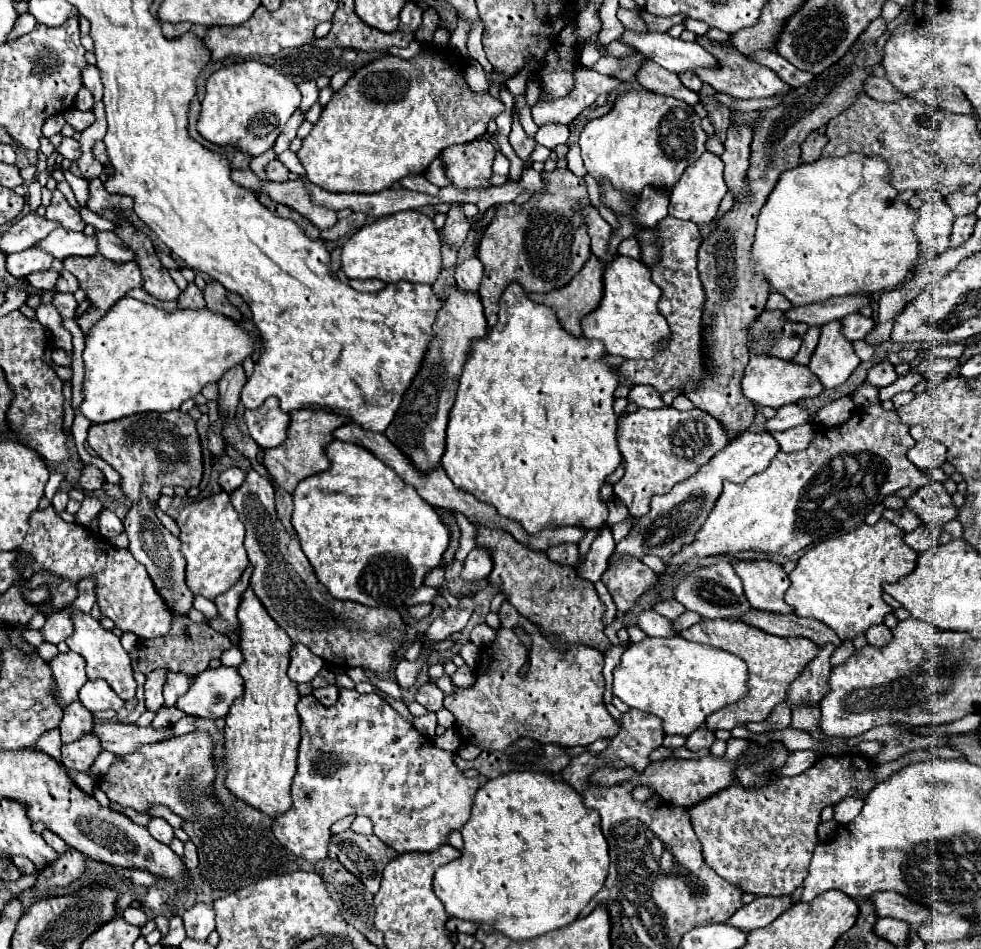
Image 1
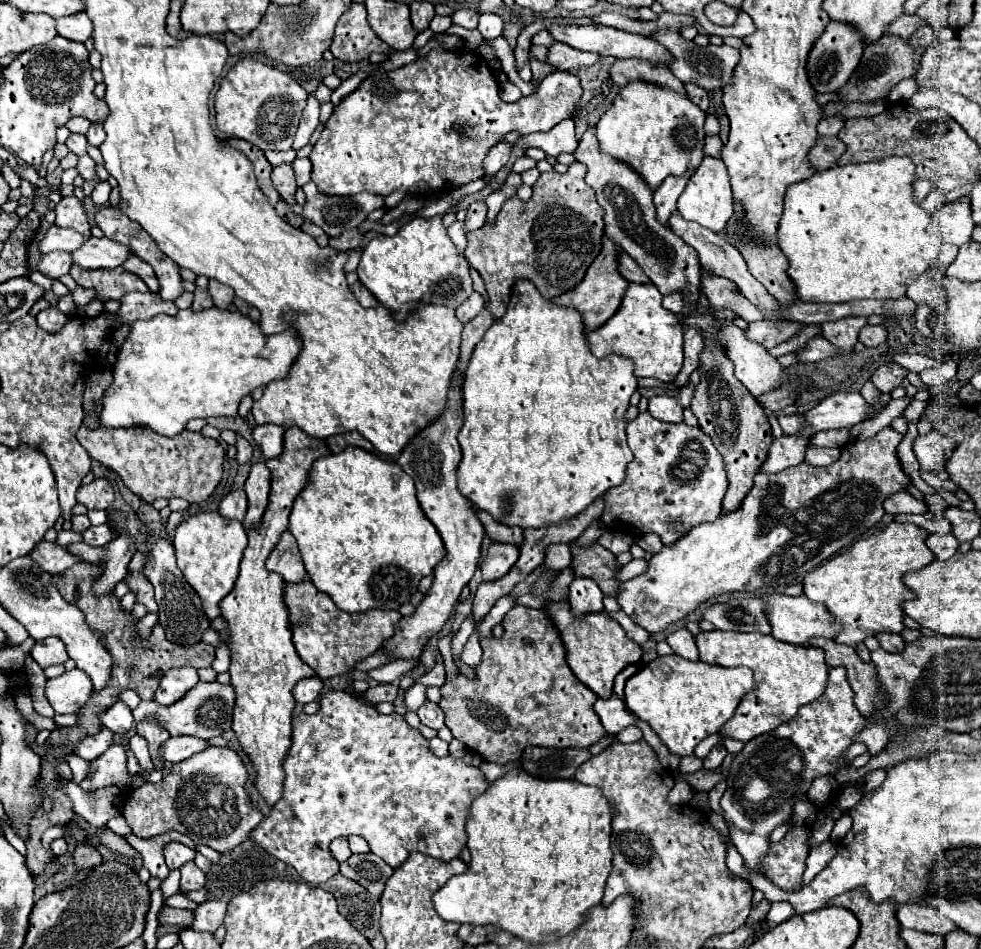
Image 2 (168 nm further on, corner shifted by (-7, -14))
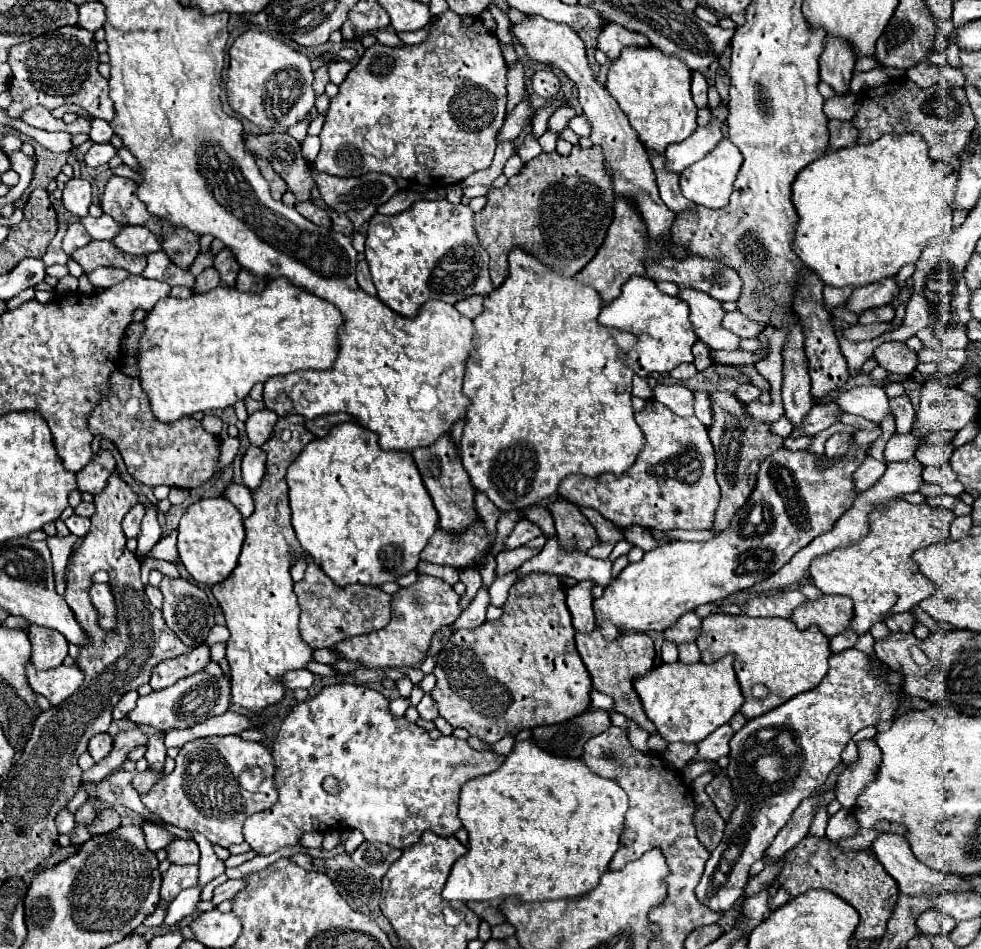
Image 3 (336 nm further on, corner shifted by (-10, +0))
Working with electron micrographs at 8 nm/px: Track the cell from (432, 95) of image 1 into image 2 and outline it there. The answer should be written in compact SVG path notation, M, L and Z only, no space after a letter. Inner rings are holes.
M432 49L424 59L418 59L410 65L404 65L400 69L394 71L374 71L370 73L362 85L346 95L336 107L332 117L326 121L324 131L320 135L320 139L316 141L312 153L310 153L310 161L312 161L312 181L318 185L318 189L326 195L356 195L360 191L372 191L378 195L390 195L392 191L404 191L404 193L412 193L412 195L430 195L430 193L438 193L444 191L446 185L464 185L466 179L482 169L482 159L486 157L486 153L490 151L490 147L494 147L498 141L504 139L504 135L508 131L520 131L522 135L534 133L534 131L550 131L556 123L560 123L562 119L570 119L572 111L576 111L576 103L582 95L582 87L580 87L580 79L572 73L562 73L562 71L554 71L550 75L546 75L540 85L538 85L538 93L532 93L528 97L522 97L516 103L504 103L500 99L500 87L498 87L498 79L494 69L486 63L486 59L482 59L480 53L474 51L444 51L444 49Z

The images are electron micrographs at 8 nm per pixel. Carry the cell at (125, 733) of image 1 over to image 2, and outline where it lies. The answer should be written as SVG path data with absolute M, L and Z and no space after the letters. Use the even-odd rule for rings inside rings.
M170 737L160 747L160 755L164 757L164 761L178 763L178 761L184 761L184 759L192 757L198 751L204 751L206 747L210 747L210 743L206 739L198 739L198 737Z

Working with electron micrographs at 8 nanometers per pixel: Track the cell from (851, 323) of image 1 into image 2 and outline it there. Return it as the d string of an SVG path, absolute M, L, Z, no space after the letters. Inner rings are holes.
M866 325L860 335L858 335L858 341L864 345L864 347L878 347L880 343L884 343L888 337L888 331L884 325Z

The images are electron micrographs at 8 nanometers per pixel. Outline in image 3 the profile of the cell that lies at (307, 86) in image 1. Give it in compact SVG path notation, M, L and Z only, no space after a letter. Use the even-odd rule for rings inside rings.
M337 61L337 63L329 63L329 79L335 85L341 85L341 81L347 77L347 73L351 71L351 63L349 61Z

